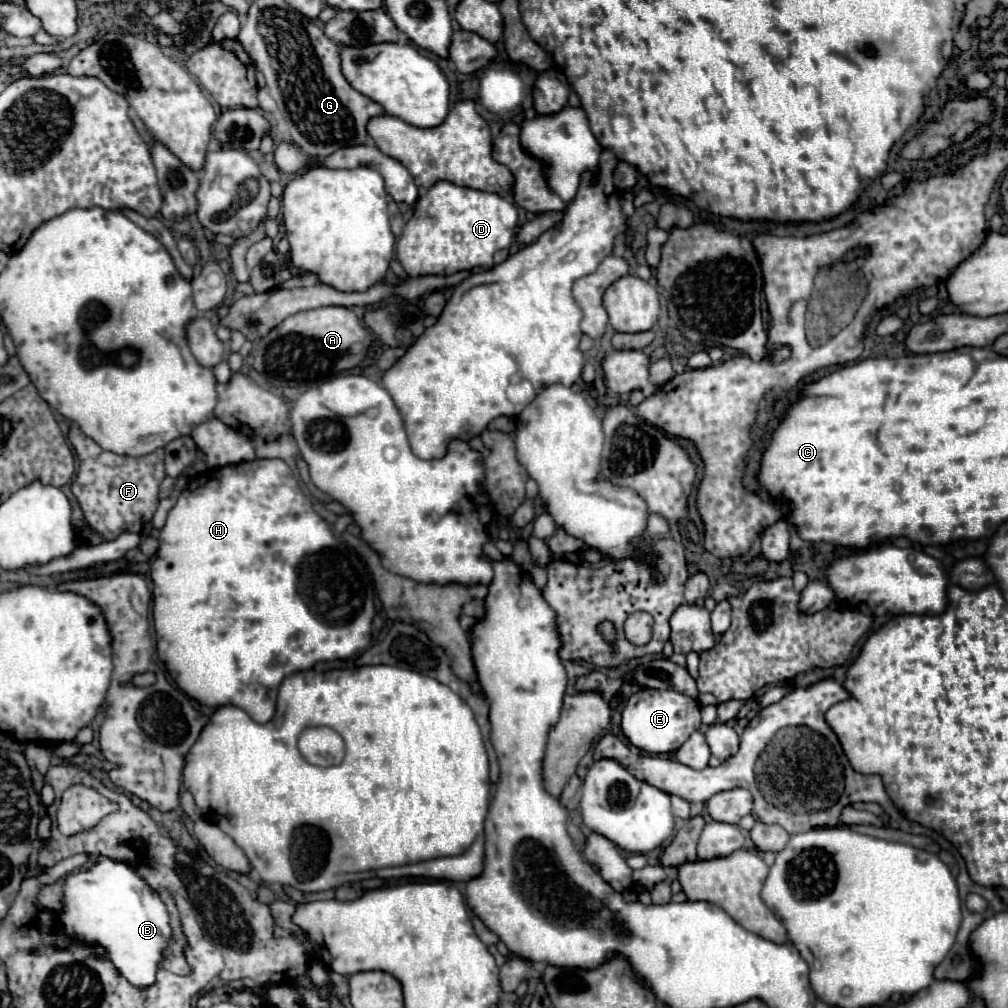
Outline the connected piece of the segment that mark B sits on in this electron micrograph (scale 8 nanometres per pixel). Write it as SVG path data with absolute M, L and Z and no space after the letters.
M100 855L90 869L70 873L62 885L62 911L58 911L58 919L62 923L60 931L68 939L76 939L78 943L88 947L96 945L104 947L106 957L114 963L116 971L130 985L138 989L148 989L156 983L156 973L160 971L160 963L164 961L166 949L170 949L170 939L172 939L170 913L160 893L154 891L150 883L144 877L140 877L132 867L128 867L128 863Z

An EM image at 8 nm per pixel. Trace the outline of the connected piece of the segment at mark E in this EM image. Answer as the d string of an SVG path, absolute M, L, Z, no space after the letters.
M640 689L624 701L622 731L632 745L636 745L646 753L676 751L698 729L700 729L700 705L696 699L684 693Z

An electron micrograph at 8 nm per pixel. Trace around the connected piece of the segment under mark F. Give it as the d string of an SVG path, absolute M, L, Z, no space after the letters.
M78 425L70 427L68 439L80 459L72 493L78 499L86 521L108 541L114 541L122 533L140 533L158 507L158 485L166 477L164 449L156 449L144 457L116 455L104 451L96 441L86 437Z

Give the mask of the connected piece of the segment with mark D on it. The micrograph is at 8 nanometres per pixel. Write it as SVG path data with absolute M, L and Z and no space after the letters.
M440 181L418 199L414 217L406 223L406 235L402 233L398 241L396 257L410 277L452 275L474 267L492 267L494 253L510 247L514 241L516 225L516 207L500 195Z

